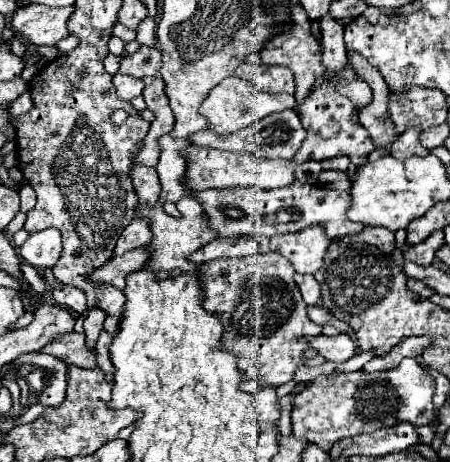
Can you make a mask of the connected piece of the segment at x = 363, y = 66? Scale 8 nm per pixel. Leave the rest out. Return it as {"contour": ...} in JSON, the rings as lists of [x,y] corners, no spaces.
{"contour":[[[350,55],[348,65],[366,81],[373,91],[372,102],[359,111],[359,120],[369,132],[376,149],[385,149],[397,139],[398,133],[388,117],[388,87],[382,75],[360,55]]]}

